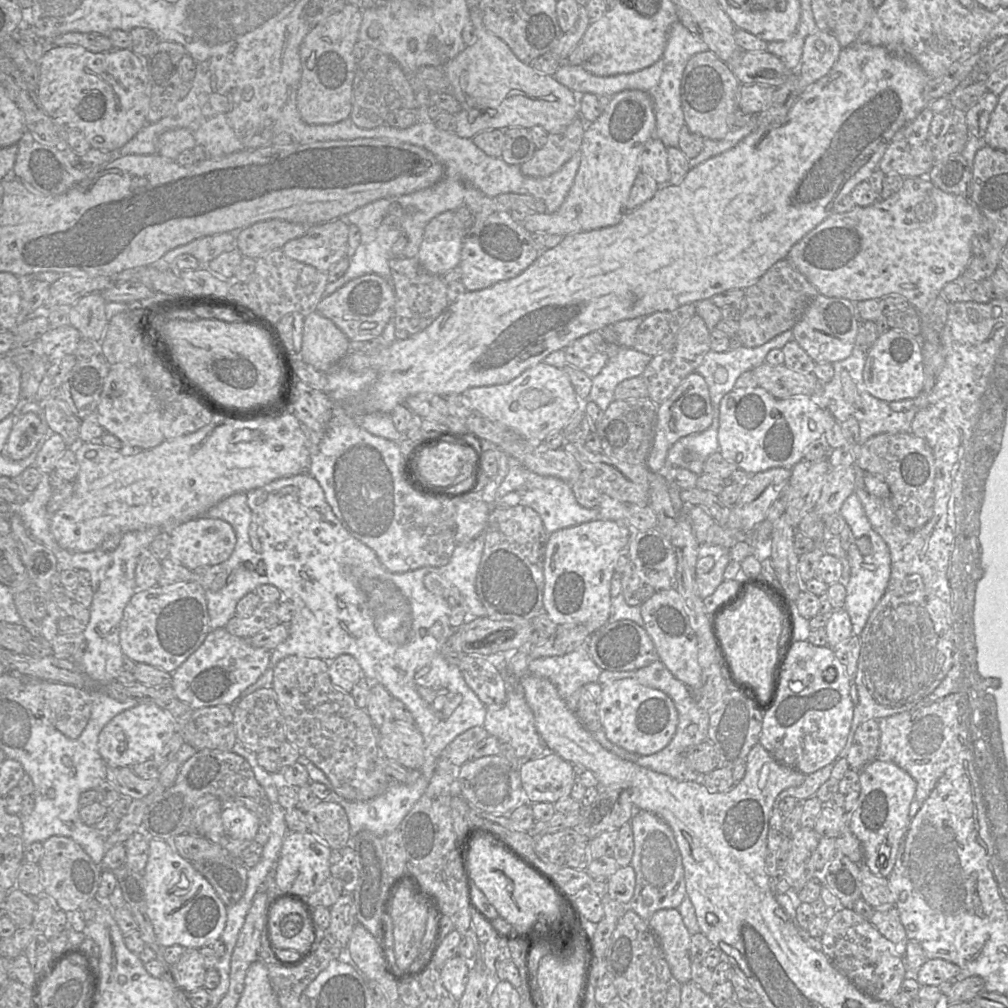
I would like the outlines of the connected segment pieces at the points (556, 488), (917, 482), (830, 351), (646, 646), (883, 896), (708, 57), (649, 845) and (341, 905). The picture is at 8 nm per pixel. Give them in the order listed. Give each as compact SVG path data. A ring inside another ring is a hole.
M511 460L508 473L497 489L497 498L509 492L516 491L521 485L527 488L521 496L520 505L530 507L536 511L548 533L576 526L589 521L600 520L598 508L584 508L576 500L574 493L568 483L553 477L536 474L517 462Z
M911 432L872 436L856 448L854 466L859 473L871 473L886 482L896 514L905 527L917 529L930 520L935 504L936 463L922 438Z
M819 294L792 328L794 340L817 363L834 363L847 359L854 348L861 324L856 304L845 298Z
M631 620L609 621L591 632L584 645L592 660L602 670L631 671L643 668L658 659L655 645L645 630Z
M856 862L861 868L861 896L874 909L896 907L898 895L890 887L887 878L870 871L864 862Z
M700 52L692 56L686 64L680 86L685 126L704 139L723 139L731 131L728 118L738 108L741 85L728 64L713 52Z
M636 810L629 824L631 825L634 839L631 866L635 871L636 880L633 897L627 905L628 909L633 910L642 919L648 921L658 910L677 909L683 899L687 897L682 856L671 827L654 813L646 810Z
M344 892L329 910L330 925L325 931L331 934L343 947L346 947L357 923L352 894Z

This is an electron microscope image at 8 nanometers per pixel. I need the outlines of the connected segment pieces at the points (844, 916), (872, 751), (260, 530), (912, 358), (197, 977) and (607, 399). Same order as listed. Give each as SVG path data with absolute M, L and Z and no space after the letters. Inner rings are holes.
M840 908L828 919L820 938L822 952L833 966L866 995L890 1002L906 979L903 956L892 942L886 939L869 920L850 908Z
M878 720L861 723L855 731L853 743L846 756L850 769L860 771L877 758L880 744Z
M309 473L282 478L260 488L235 493L211 507L204 516L228 522L237 538L231 556L220 564L209 566L201 580L211 630L226 627L228 621L236 616L237 602L263 584L277 587L284 598L295 606L286 641L271 651L268 668L254 684L242 692L239 696L241 699L258 689L272 688L274 669L287 656L297 655L331 661L342 654L349 654L355 657L361 666L364 677L372 683L384 686L393 698L403 702L411 712L414 725L424 739L424 764L417 780L411 784L392 783L384 793L371 800L349 801L333 790L325 773L305 756L301 755L297 761L305 766L311 781L330 788L330 794L324 801L338 803L344 808L352 835L366 830L382 837L396 830L424 793L436 761L445 748L458 735L472 727L483 726L485 721L487 707L465 682L458 668L461 657L448 660L442 655L443 644L456 629L465 624L467 612L476 617L488 616L475 587L484 549L484 533L469 542L457 544L450 561L444 566L427 566L404 573L393 573L381 563L371 548L343 527L327 503L320 484ZM222 572L231 574L227 584L218 591L212 591L214 578Z
M893 328L879 335L866 354L863 380L872 396L887 403L916 398L922 392L925 381L919 338Z
M185 948L180 959L171 967L176 985L186 992L204 987L206 971L199 949L196 948Z
M621 347L606 365L592 378L588 399L595 402L602 411L614 401L616 386L629 378L642 376L652 356L629 347Z

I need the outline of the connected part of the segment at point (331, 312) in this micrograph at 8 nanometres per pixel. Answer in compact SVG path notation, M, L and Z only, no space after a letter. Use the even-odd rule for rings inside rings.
M365 274L323 297L316 311L331 320L350 341L362 341L381 336L393 318L394 307L395 294L390 282L377 274Z

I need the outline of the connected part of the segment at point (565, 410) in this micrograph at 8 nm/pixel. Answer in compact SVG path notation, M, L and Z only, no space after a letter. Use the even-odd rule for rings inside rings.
M540 362L527 370L525 370L523 373L521 373L518 377L511 380L508 383L505 384L498 384L498 385L492 385L492 386L482 386L482 387L472 387L467 390L465 390L462 394L464 394L472 403L472 405L479 410L482 414L487 416L493 421L497 421L500 424L514 430L515 432L519 433L523 437L527 438L528 440L533 441L539 441L543 442L545 438L555 431L561 431L570 421L572 415L574 412L580 407L580 402L583 402L585 400L579 399L567 374L560 368L556 368L554 366L551 366L549 364L546 364L545 362Z

